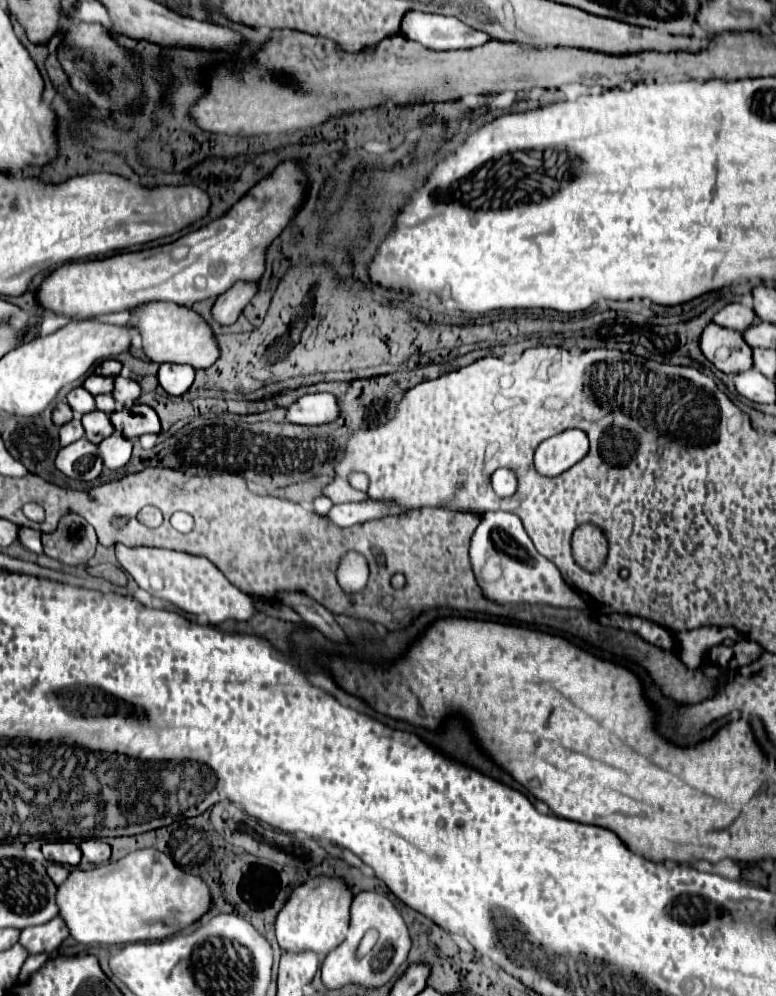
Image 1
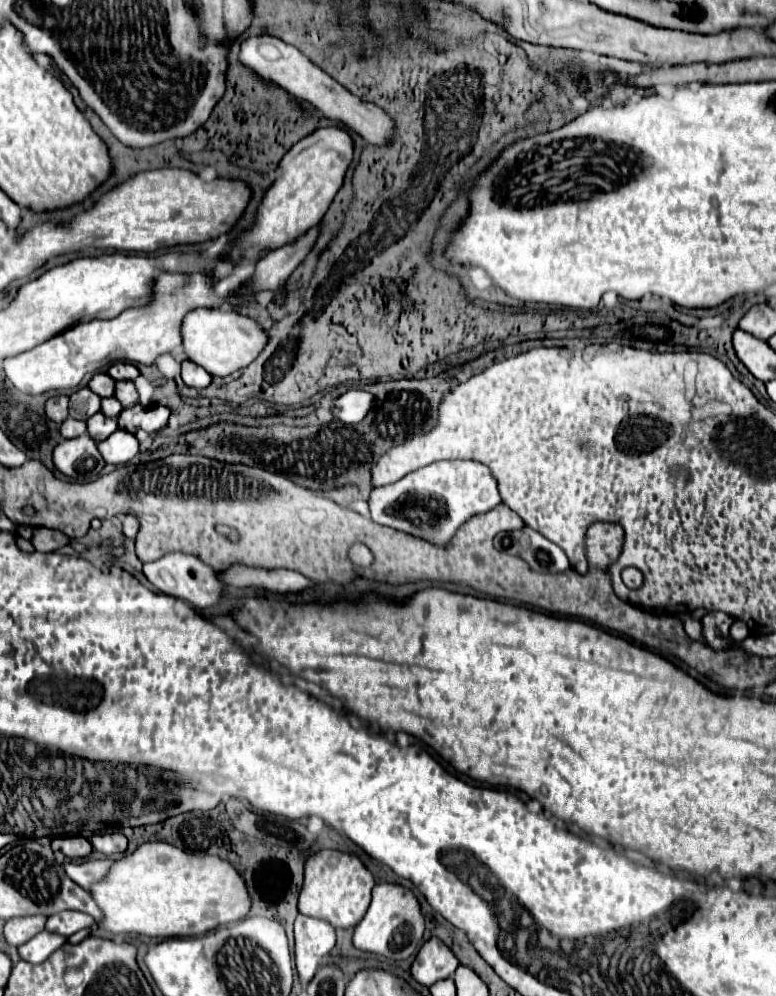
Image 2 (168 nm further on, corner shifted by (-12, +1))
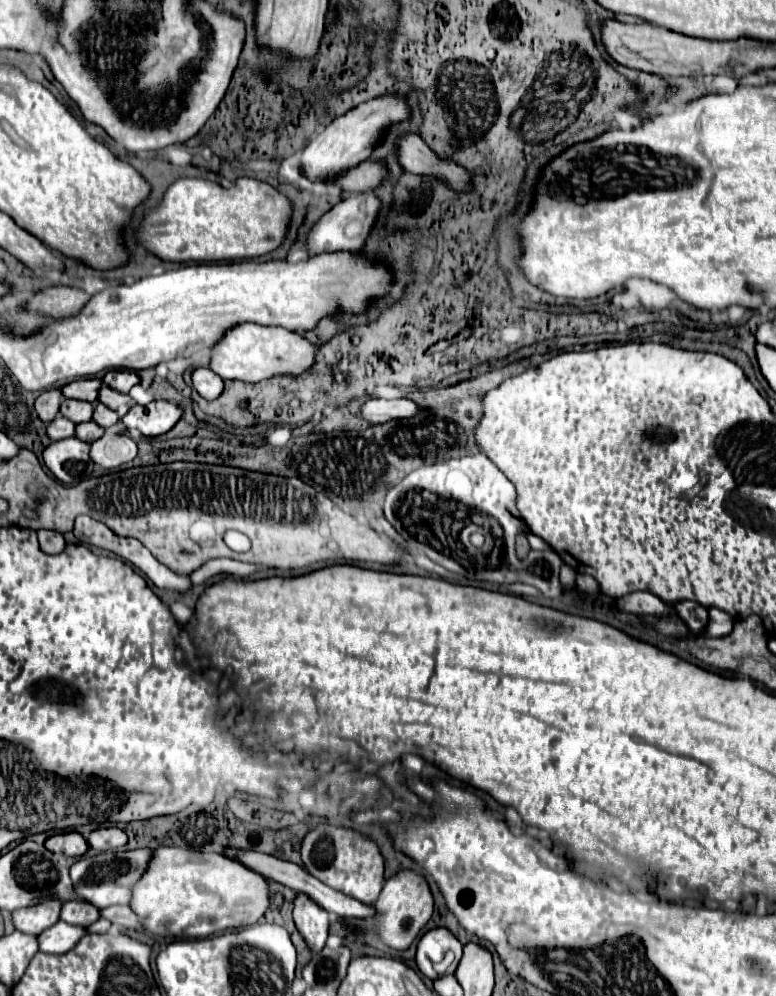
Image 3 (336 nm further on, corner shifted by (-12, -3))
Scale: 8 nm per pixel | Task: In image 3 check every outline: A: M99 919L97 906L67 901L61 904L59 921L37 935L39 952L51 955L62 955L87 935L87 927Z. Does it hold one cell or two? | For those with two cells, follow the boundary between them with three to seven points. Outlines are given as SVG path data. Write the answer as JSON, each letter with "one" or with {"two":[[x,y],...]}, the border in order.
{"A":{"two":[[59,920],[72,924],[85,929]]}}

